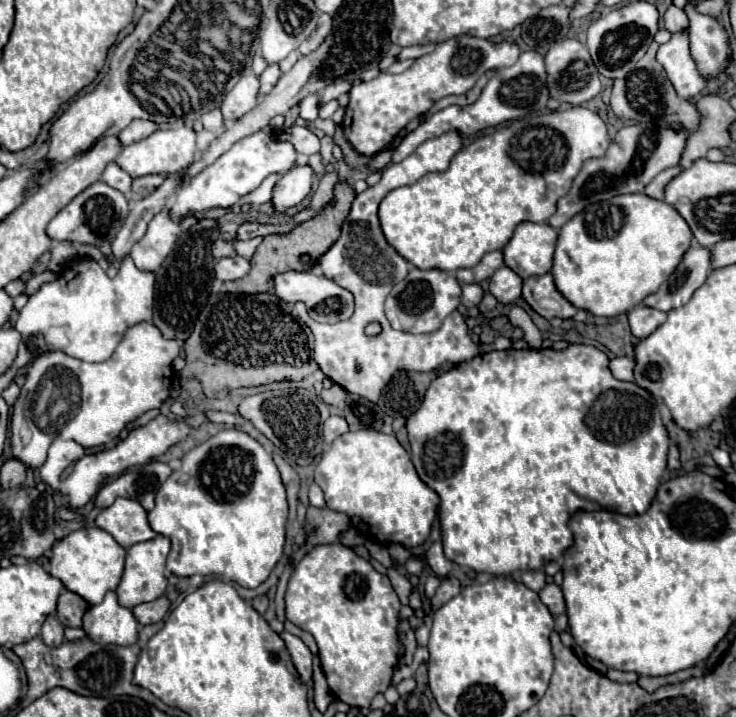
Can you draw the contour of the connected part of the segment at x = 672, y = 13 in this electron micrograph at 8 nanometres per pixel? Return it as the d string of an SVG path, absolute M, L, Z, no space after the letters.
M671 5L665 13L665 29L669 33L683 33L689 27L689 19L685 15L685 11L677 9L675 5Z

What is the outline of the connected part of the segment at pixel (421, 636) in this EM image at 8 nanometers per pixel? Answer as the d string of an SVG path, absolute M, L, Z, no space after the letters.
M425 614L423 617L423 625L415 632L418 646L421 647L427 646L431 626L432 626L432 618L427 614Z

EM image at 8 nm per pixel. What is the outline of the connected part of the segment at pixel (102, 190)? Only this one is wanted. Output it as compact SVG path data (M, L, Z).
M95 181L51 219L51 223L47 225L47 235L55 241L71 241L73 245L91 243L91 245L101 247L105 237L109 237L109 241L115 237L115 233L121 229L121 223L125 221L127 213L129 213L129 203L127 203L125 195L121 191L105 185L103 181Z

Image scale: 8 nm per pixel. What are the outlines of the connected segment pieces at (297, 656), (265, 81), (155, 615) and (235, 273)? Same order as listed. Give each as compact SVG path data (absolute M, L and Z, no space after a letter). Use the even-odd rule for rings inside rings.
M287 631L281 633L281 639L285 641L285 647L287 647L289 655L291 655L291 661L293 661L293 665L295 665L301 681L303 681L303 683L311 681L311 659L313 659L313 655L311 655L311 651L307 649L307 645L305 645L299 637L295 637L295 635L287 633Z
M267 65L267 69L261 73L261 93L259 95L265 95L273 89L273 85L277 83L281 71L279 71L279 65Z
M159 597L151 603L141 603L133 609L133 615L135 619L141 623L141 625L151 625L151 623L157 623L161 621L169 611L169 599L167 597Z
M223 257L217 261L215 265L215 277L221 281L233 281L233 279L241 279L249 273L251 263L243 257Z

